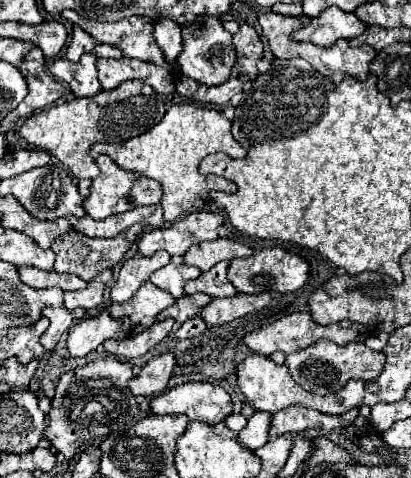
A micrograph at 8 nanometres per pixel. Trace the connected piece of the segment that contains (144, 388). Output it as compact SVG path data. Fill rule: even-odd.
M160 354L148 360L142 372L130 380L130 390L134 396L158 396L168 386L174 370L174 354Z

